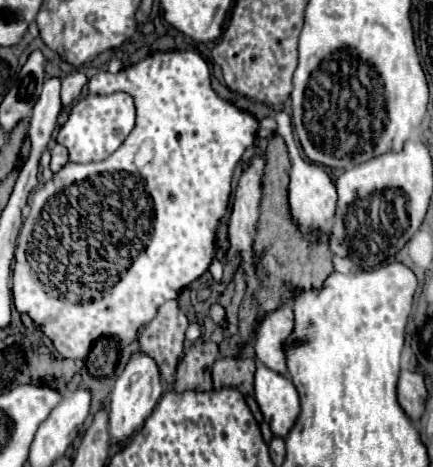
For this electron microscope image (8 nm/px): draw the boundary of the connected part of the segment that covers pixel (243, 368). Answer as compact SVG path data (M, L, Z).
M221 357L213 365L213 383L219 387L237 387L251 411L259 417L259 407L253 393L253 375L255 375L255 359L239 359L239 357Z

